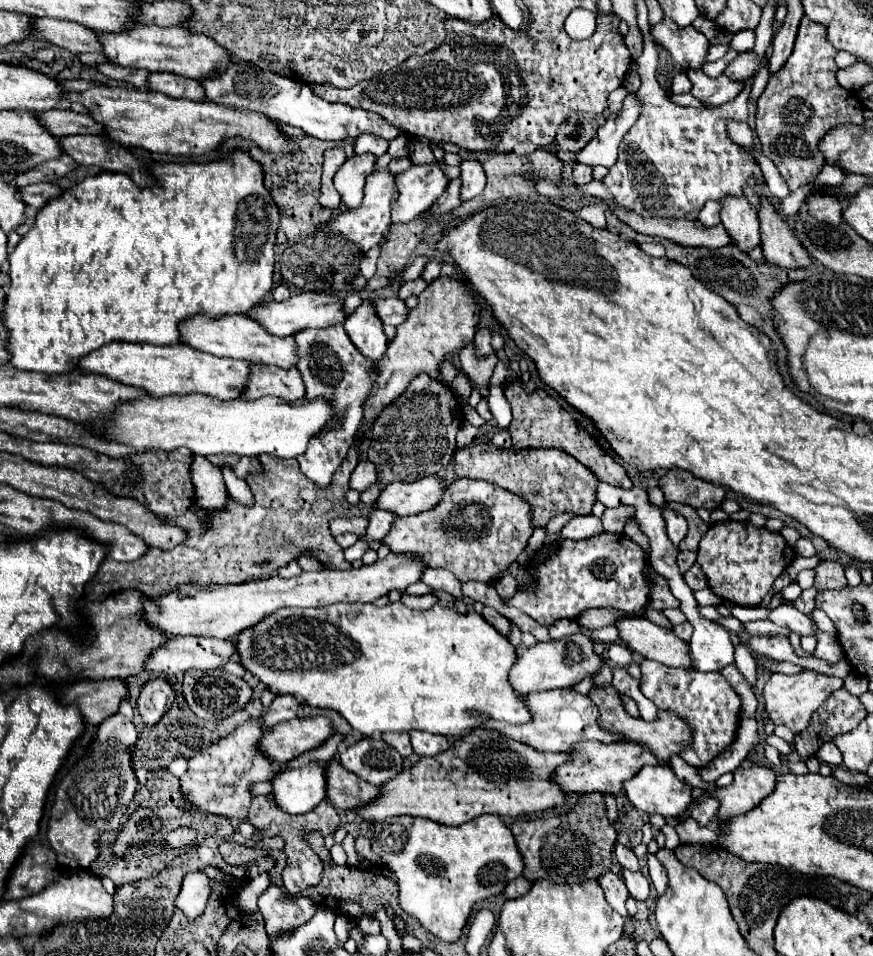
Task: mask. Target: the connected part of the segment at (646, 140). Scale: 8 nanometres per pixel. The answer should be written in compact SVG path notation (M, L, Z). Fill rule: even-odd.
M648 28L642 32L644 52L636 60L640 66L642 86L636 92L642 98L642 112L636 124L624 134L616 164L602 178L602 184L614 200L640 214L642 218L698 218L698 212L708 200L720 200L726 194L742 196L742 188L750 174L762 180L758 164L726 134L726 120L746 122L748 94L752 78L746 80L744 92L736 100L714 110L696 110L676 106L656 80L658 52L650 40Z

